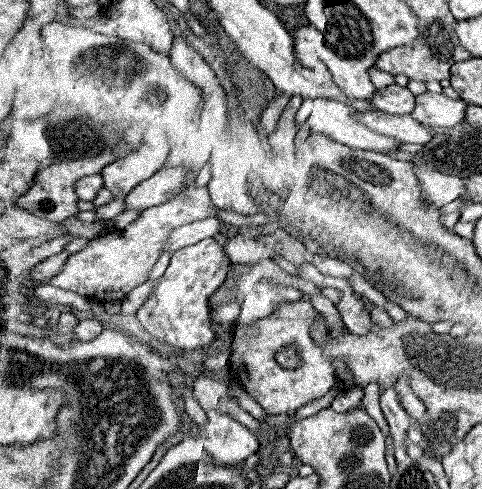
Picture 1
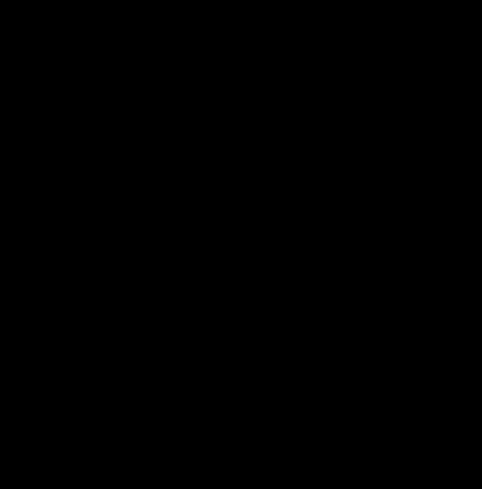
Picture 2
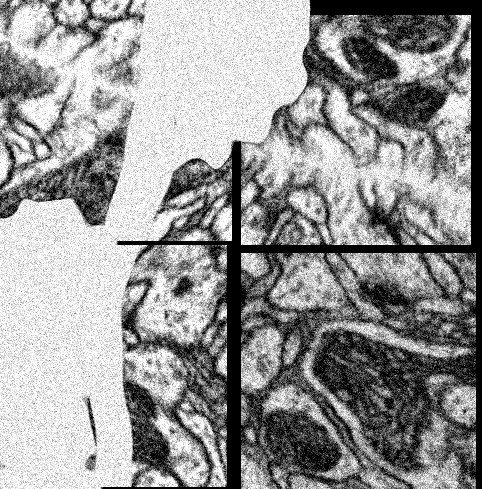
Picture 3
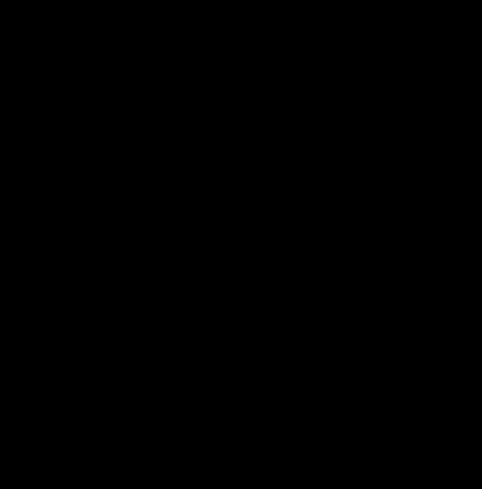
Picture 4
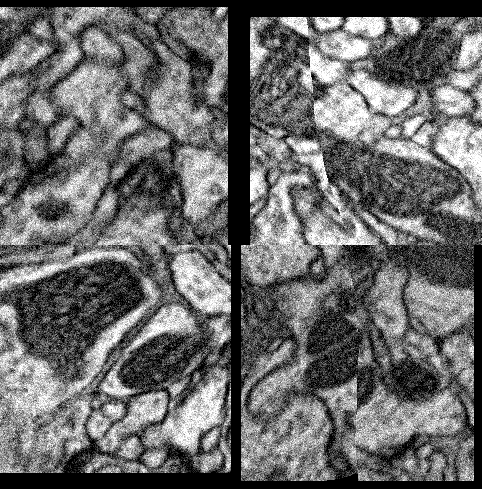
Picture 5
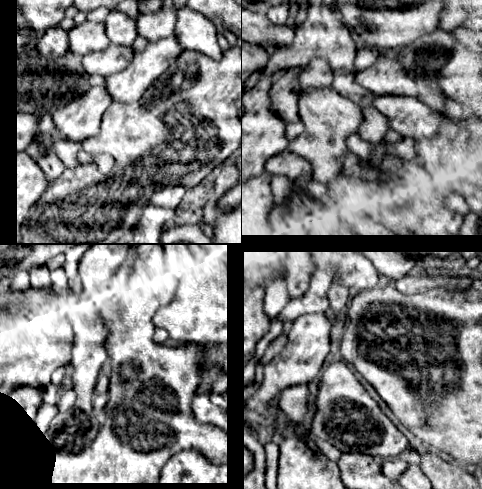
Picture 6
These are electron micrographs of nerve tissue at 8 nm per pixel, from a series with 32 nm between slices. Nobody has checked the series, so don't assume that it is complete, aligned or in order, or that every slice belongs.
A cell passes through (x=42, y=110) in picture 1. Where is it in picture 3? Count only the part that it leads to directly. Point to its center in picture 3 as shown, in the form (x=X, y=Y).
(x=466, y=77)

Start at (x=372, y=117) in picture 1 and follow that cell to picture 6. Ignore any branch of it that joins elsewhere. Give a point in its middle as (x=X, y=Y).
(x=114, y=58)

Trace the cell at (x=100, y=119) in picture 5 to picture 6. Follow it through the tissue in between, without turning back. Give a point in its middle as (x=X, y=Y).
(x=328, y=118)

